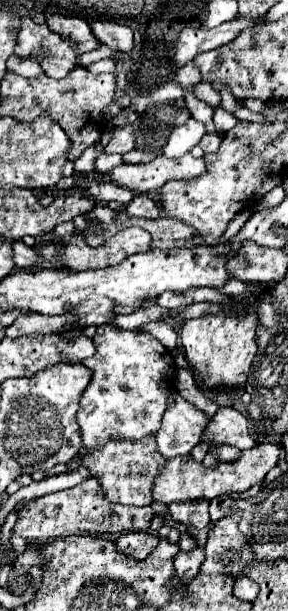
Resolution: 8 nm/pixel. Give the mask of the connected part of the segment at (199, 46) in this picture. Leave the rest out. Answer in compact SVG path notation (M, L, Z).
M234 18L232 22L224 22L220 24L218 28L212 28L212 30L206 30L206 28L184 28L178 36L178 42L176 42L176 64L178 66L184 66L188 62L192 62L198 52L204 52L204 50L212 50L212 48L218 48L226 42L232 42L242 30L254 26L254 20L250 18Z

